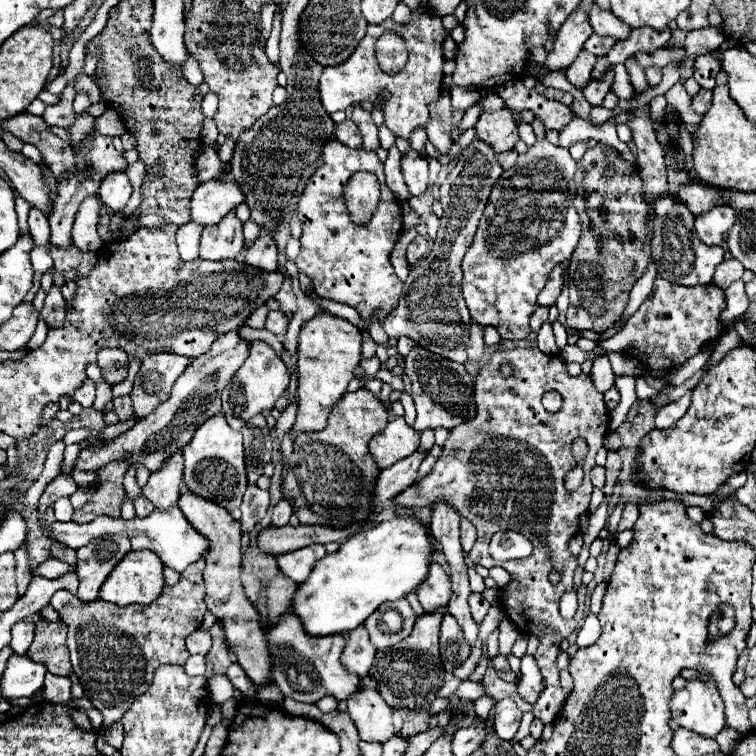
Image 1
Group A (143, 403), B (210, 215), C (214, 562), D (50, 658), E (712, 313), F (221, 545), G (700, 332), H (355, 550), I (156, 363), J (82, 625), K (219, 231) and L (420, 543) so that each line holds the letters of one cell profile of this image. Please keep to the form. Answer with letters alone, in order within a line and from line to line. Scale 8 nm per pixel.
A I
B
C F
D
E G
H L
J
K

